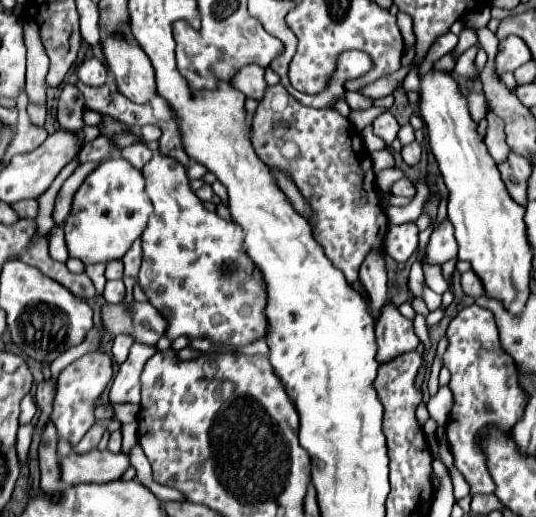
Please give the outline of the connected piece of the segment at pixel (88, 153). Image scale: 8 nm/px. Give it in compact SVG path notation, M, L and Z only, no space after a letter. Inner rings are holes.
M98 136L96 140L92 142L86 142L82 152L78 154L78 164L84 164L84 162L92 162L92 160L108 160L114 156L114 150L110 146L110 140L106 136Z

